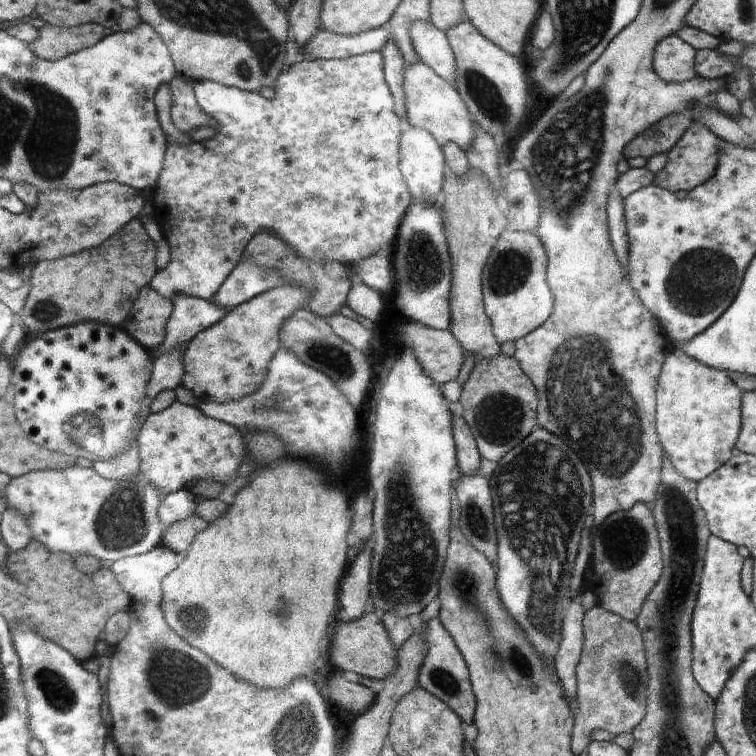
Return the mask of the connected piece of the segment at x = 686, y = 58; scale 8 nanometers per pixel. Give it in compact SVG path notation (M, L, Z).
M670 34L661 40L654 52L653 69L664 82L680 85L698 74L694 68L696 60L694 48L682 42L677 35Z

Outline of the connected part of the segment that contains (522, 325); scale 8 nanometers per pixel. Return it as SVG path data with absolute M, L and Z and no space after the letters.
M510 228L503 231L489 261L485 264L483 287L485 312L493 324L494 337L500 344L515 342L518 338L536 330L538 326L542 326L542 322L546 322L548 316L552 314L554 298L546 284L546 254L538 234L512 231Z

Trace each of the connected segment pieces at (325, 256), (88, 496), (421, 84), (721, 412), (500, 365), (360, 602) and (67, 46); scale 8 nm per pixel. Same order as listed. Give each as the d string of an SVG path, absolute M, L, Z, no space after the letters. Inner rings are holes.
M368 52L360 56L350 56L344 59L319 59L305 61L299 59L290 70L282 72L274 82L276 92L273 100L263 98L259 93L242 92L238 88L225 86L223 83L212 80L195 82L195 92L202 109L212 119L220 124L216 138L206 142L194 141L192 144L176 144L169 142L169 151L165 161L165 171L160 184L153 191L154 207L158 211L165 211L168 218L160 218L159 225L163 228L165 238L172 246L172 262L160 270L151 284L158 292L173 299L178 293L190 294L194 297L212 300L221 292L222 286L230 279L238 264L242 261L246 248L259 231L269 229L278 234L286 244L292 246L294 253L305 260L328 263L338 262L345 266L353 266L376 254L392 259L396 228L400 226L403 215L412 203L412 194L409 193L404 174L401 173L401 120L398 120L394 108L394 97L390 92L388 82L384 82L386 68L382 70L382 56L380 52Z
M94 467L32 472L13 478L3 501L5 510L20 510L32 528L32 542L42 542L54 554L78 558L94 556L104 562L139 556L164 545L166 530L160 518L161 502L169 493L138 472L128 480L104 478Z
M421 61L407 68L404 74L404 94L406 94L406 118L409 127L426 130L441 148L454 142L458 148L468 150L474 140L474 122L461 94Z
M675 348L662 368L657 391L657 432L665 456L686 480L700 483L732 457L742 418L743 390L724 370L717 370L690 358Z
M498 354L494 358L478 360L472 368L469 378L464 383L459 400L462 404L461 418L470 428L481 458L492 462L499 462L506 452L513 450L537 425L537 391L530 378L520 368L520 362L516 358L509 358L504 354Z
M370 542L356 554L350 568L346 568L346 580L342 580L342 618L344 622L356 620L371 610L370 606Z
M100 22L68 28L46 24L40 29L40 38L30 44L30 48L45 60L60 61L97 46L106 38L106 28Z

